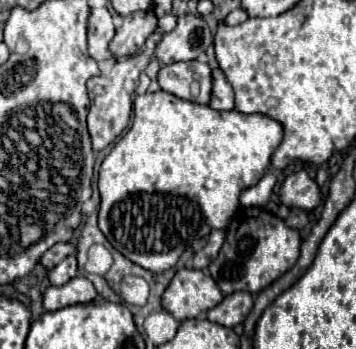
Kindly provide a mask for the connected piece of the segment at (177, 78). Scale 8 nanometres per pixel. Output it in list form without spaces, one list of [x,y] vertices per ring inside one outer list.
[[[187,61],[163,65],[159,71],[159,85],[163,91],[193,101],[199,105],[209,105],[213,89],[213,73],[207,63]]]

